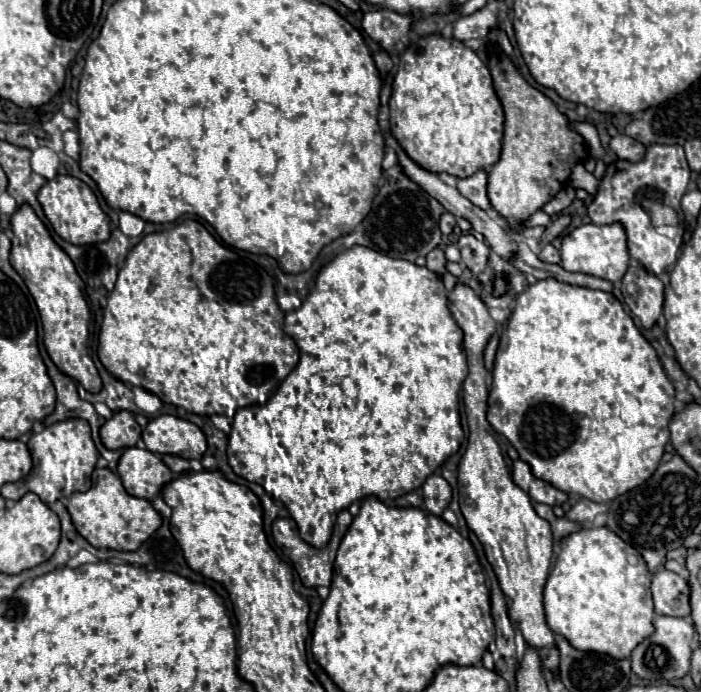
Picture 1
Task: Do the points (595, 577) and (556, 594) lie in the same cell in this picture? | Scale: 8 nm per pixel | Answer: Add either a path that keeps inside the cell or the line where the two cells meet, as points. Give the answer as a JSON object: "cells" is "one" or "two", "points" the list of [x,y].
{"cells":"one","points":[[569,604],[553,602]]}

